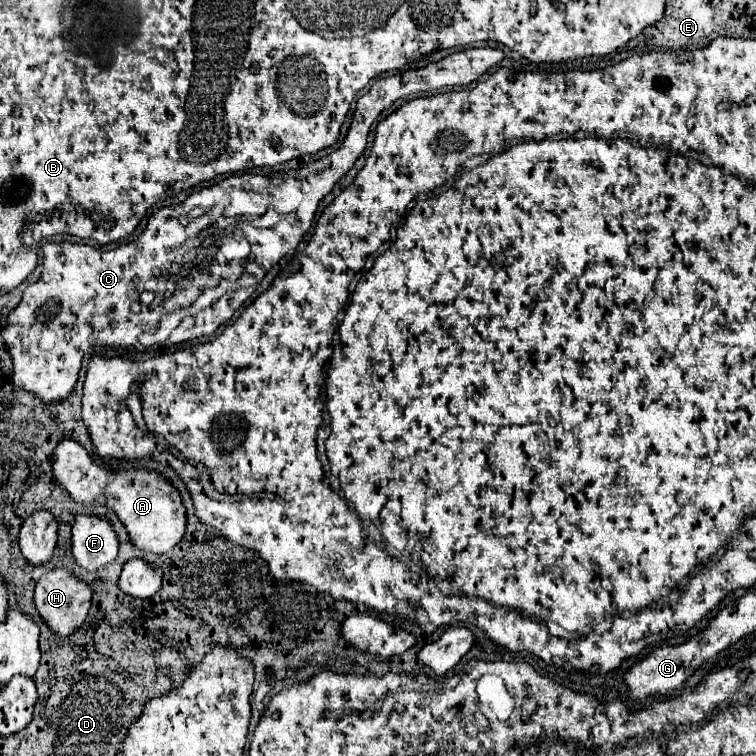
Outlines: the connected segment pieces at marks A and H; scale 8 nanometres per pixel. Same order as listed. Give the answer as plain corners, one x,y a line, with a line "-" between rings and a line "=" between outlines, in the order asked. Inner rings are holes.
62,440
52,454
52,476
60,490
78,502
104,502
106,508
114,510
118,520
124,524
132,544
142,552
164,554
172,550
186,528
186,510
180,494
156,472
148,470
106,470
100,468
90,454
74,440
=
50,570
36,584
34,606
36,606
38,614
40,614
40,618
44,620
44,624
58,638
68,638
84,624
88,608
90,608
90,598
92,598
90,588
84,582
80,582
76,576
72,576
66,570

